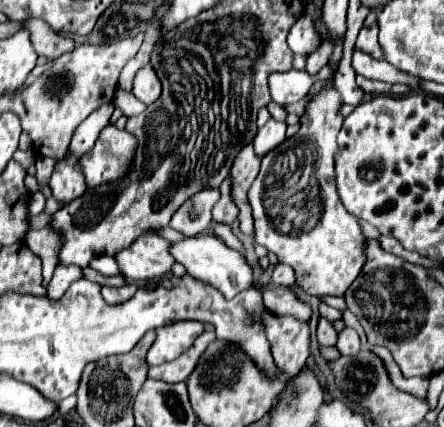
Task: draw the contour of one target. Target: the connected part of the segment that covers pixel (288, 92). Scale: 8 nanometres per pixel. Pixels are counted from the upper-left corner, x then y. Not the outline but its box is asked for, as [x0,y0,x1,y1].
[269,67,329,105]

